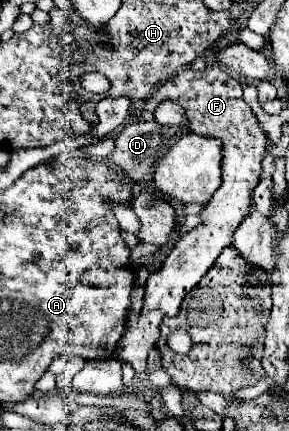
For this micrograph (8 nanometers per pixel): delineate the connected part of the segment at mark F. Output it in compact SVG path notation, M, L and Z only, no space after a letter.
M211 64L203 72L195 72L191 68L175 72L171 78L163 80L155 88L149 100L145 100L145 110L153 112L153 108L157 108L167 98L177 100L187 110L189 128L193 132L223 140L223 184L217 188L217 192L201 212L203 224L179 238L175 248L163 262L163 268L159 272L153 272L145 284L145 302L137 324L127 326L117 346L117 354L123 356L123 360L131 362L137 374L147 370L147 354L155 348L155 342L159 338L159 324L163 322L163 318L177 316L185 294L207 274L223 248L231 244L233 232L237 230L247 208L253 202L251 194L259 182L261 160L267 154L267 136L259 128L251 108L243 100L241 84L231 80L231 76L219 66Z

